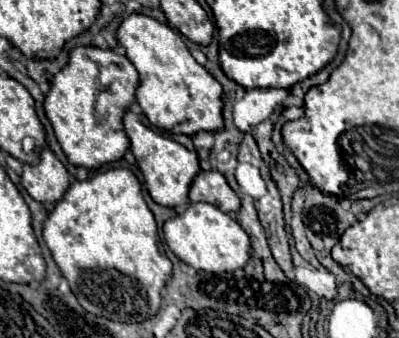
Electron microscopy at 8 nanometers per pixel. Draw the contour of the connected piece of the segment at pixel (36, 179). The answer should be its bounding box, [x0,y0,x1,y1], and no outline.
[22,148,70,204]

